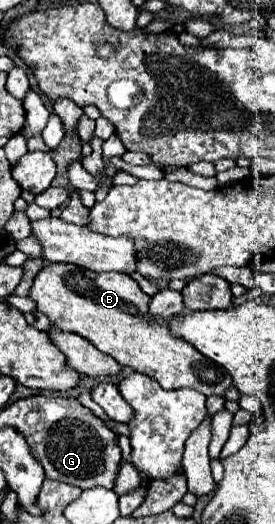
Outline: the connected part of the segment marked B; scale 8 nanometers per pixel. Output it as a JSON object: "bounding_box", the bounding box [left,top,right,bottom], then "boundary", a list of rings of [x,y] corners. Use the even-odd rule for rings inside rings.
{"bounding_box":[29,263,233,395],"boundary":[[[47,263],[35,277],[33,287],[29,291],[29,297],[37,303],[37,309],[45,313],[51,323],[61,331],[71,331],[81,337],[87,337],[99,351],[111,355],[117,363],[131,367],[135,371],[141,371],[143,375],[149,375],[155,379],[163,389],[181,389],[189,387],[195,391],[201,391],[203,395],[223,395],[233,383],[231,377],[221,365],[209,361],[205,355],[201,355],[193,345],[181,341],[179,337],[173,337],[169,333],[169,321],[161,317],[149,317],[149,301],[151,297],[145,295],[137,281],[133,281],[129,275],[121,273],[95,273],[89,269],[81,269],[77,265],[67,263]]]}

